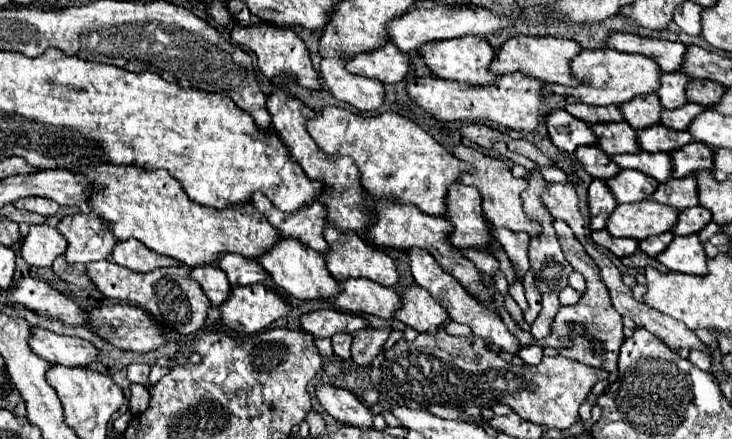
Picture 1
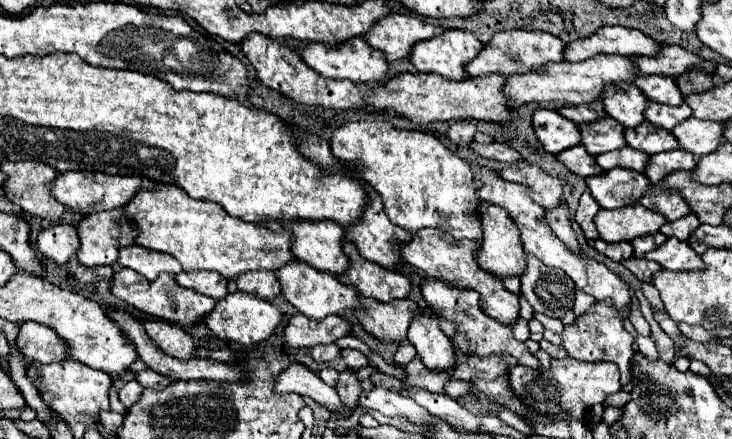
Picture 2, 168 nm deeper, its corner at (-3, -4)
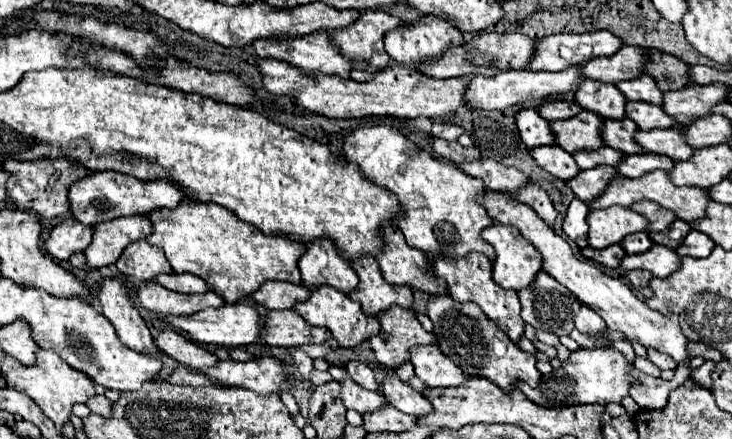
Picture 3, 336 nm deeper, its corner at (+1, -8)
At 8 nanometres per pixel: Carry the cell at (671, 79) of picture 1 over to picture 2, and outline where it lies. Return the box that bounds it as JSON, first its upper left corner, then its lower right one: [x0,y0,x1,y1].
[636,75,684,105]

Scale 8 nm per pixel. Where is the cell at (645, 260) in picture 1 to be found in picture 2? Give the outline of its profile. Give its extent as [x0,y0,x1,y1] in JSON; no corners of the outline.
[622,257,662,283]

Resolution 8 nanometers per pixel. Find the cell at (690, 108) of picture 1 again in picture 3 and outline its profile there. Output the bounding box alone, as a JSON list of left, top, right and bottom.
[626,101,676,131]

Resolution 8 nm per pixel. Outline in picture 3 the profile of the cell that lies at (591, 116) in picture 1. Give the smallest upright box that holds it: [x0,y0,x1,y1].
[538,101,584,121]

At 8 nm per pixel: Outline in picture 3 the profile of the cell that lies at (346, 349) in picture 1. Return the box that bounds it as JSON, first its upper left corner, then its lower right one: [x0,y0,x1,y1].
[346,361,380,391]

